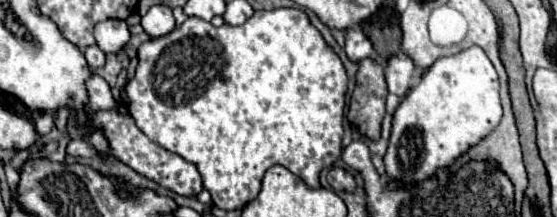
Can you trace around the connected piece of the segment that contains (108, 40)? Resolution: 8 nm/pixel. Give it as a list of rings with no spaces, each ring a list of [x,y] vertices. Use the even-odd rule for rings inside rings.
[[[103,20],[95,26],[95,40],[97,46],[105,52],[105,54],[115,54],[119,52],[131,38],[129,26],[125,24],[125,20]]]

